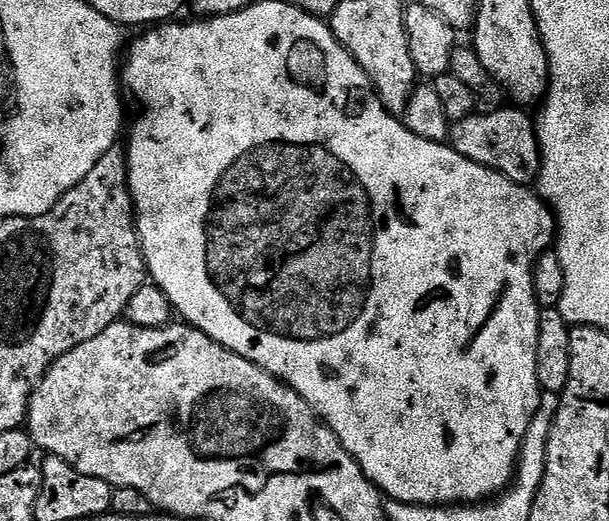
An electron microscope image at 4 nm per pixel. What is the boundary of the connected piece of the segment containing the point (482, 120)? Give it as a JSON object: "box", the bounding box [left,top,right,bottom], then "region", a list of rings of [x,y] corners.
{"box":[450,106,540,185],"region":[[[501,106],[455,121],[450,128],[450,147],[462,158],[501,172],[516,184],[535,185],[540,174],[540,143],[533,117],[524,112],[516,106]]]}

